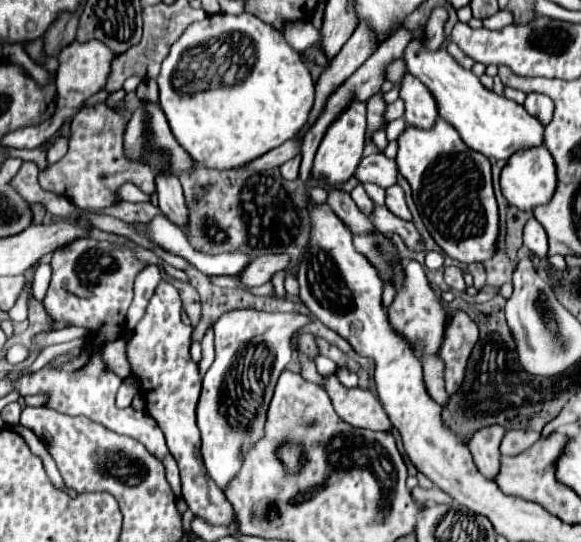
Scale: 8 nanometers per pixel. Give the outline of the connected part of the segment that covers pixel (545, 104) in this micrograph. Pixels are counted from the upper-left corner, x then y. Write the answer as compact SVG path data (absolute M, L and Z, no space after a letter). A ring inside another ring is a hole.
M529 92L523 106L525 106L525 110L529 114L539 116L541 122L547 122L547 124L551 122L551 116L553 116L553 102L551 102L551 98L547 98L547 96L539 94L539 92Z

